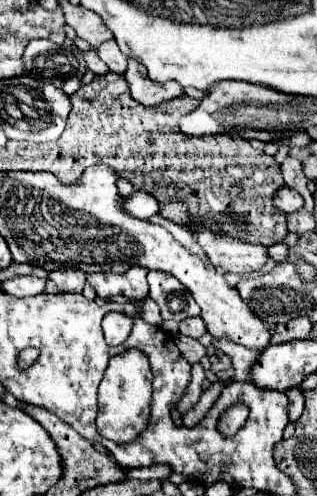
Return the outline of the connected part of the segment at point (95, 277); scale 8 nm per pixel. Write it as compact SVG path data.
M132 266L124 274L88 274L88 282L94 286L100 298L126 296L130 300L140 300L148 296L148 270L142 266Z

